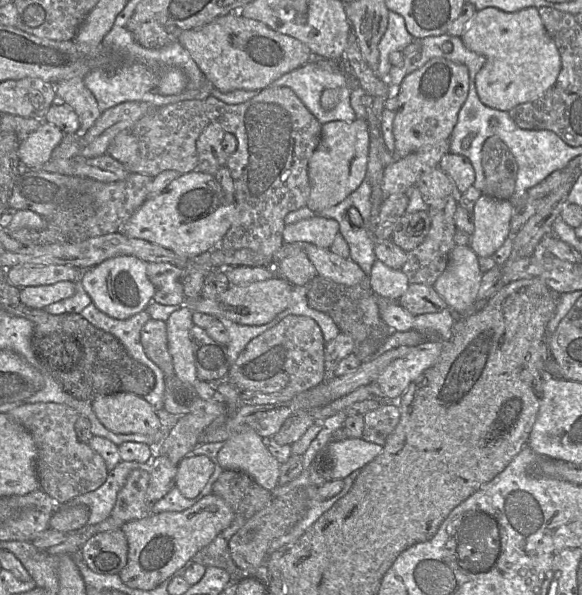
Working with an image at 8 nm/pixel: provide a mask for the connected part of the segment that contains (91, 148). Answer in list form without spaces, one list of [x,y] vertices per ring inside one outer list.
[[[128,101],[101,112],[95,123],[82,133],[81,157],[94,158],[108,154],[114,137],[122,131],[131,130],[143,116],[154,110],[143,101]]]

